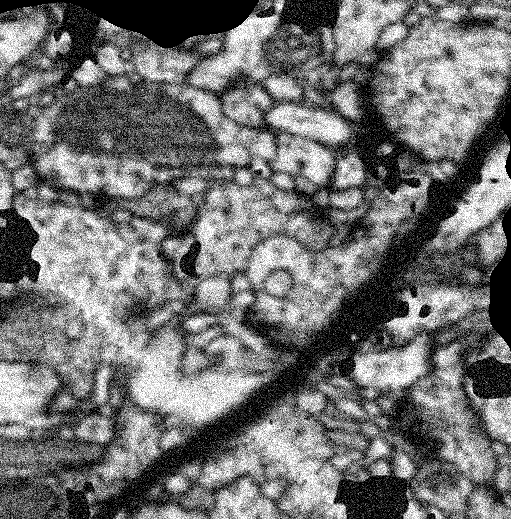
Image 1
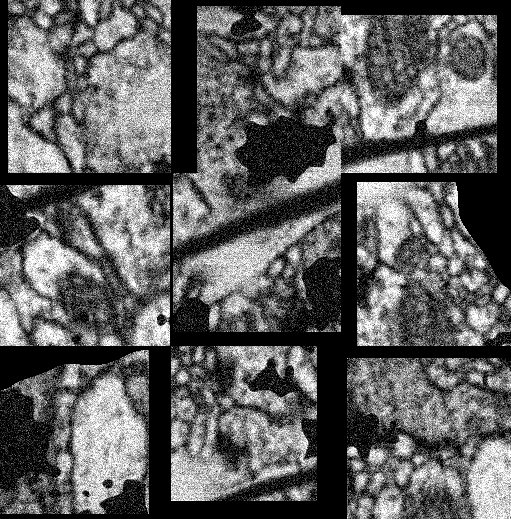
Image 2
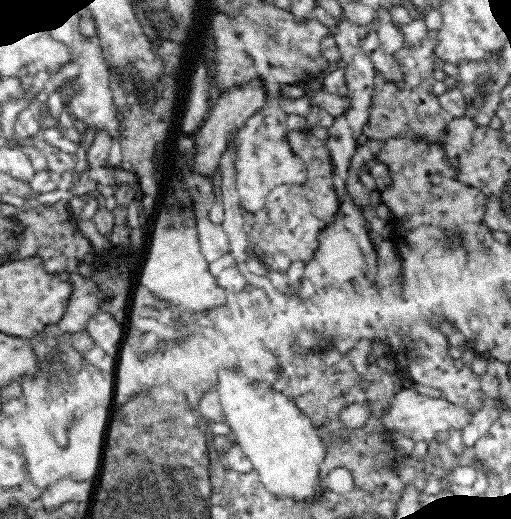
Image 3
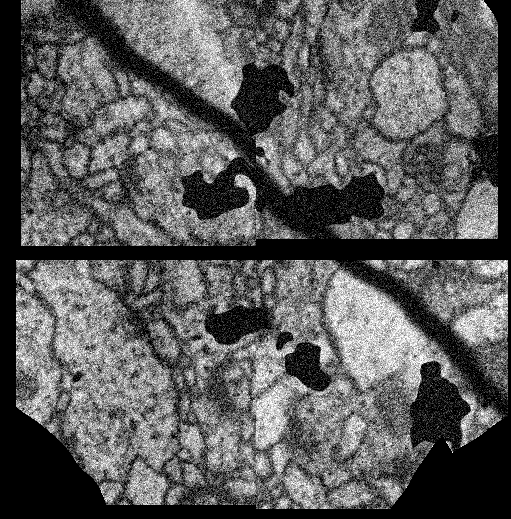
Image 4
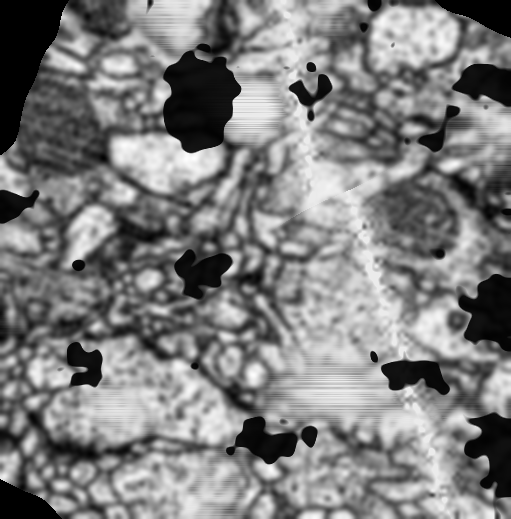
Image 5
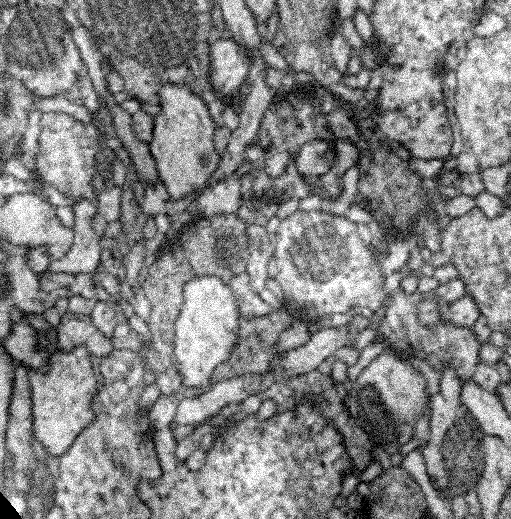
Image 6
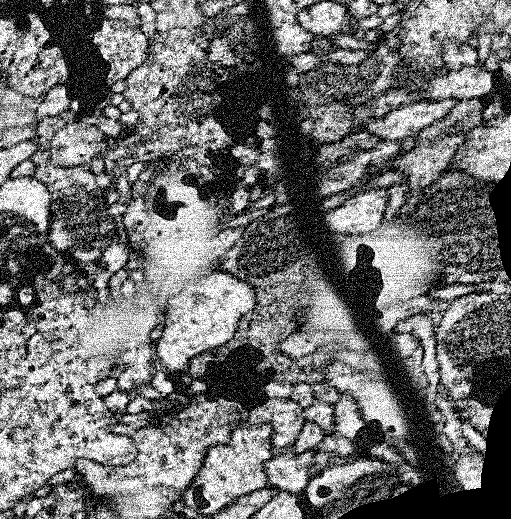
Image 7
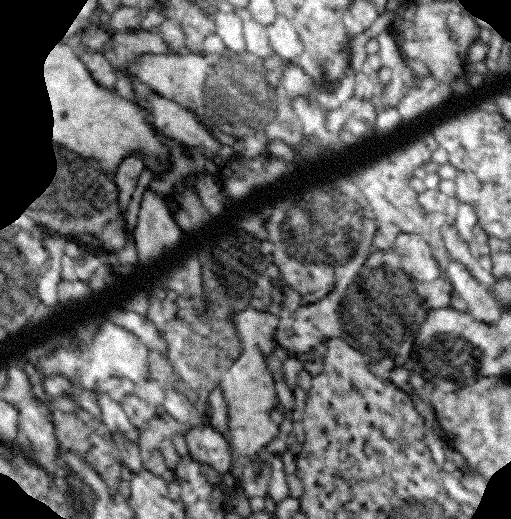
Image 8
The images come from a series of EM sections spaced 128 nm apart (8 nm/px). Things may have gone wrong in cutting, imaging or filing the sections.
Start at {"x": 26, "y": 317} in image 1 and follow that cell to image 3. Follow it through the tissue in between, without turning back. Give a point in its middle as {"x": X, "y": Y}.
{"x": 322, "y": 385}

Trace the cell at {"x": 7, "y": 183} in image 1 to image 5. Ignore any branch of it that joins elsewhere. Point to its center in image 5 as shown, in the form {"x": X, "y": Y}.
{"x": 89, "y": 227}

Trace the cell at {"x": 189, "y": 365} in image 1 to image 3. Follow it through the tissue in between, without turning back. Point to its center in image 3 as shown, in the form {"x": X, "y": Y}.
{"x": 230, "y": 278}

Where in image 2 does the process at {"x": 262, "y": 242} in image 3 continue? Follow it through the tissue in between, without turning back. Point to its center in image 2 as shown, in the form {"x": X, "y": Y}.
{"x": 248, "y": 437}

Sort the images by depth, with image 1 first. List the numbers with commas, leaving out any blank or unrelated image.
1, 2, 3, 4, 5, 6, 7, 8

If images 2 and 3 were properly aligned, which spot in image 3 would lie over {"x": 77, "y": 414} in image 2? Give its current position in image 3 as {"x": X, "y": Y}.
{"x": 282, "y": 503}

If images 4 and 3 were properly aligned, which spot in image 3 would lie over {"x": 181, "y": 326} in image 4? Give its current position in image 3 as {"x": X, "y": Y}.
{"x": 370, "y": 281}

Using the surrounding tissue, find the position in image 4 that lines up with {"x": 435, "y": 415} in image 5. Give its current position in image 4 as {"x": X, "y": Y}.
{"x": 70, "y": 77}

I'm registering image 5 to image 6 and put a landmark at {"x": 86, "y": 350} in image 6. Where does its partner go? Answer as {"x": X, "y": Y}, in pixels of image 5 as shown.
{"x": 369, "y": 63}

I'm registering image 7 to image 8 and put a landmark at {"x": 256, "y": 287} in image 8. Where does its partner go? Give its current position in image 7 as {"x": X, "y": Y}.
{"x": 237, "y": 264}

